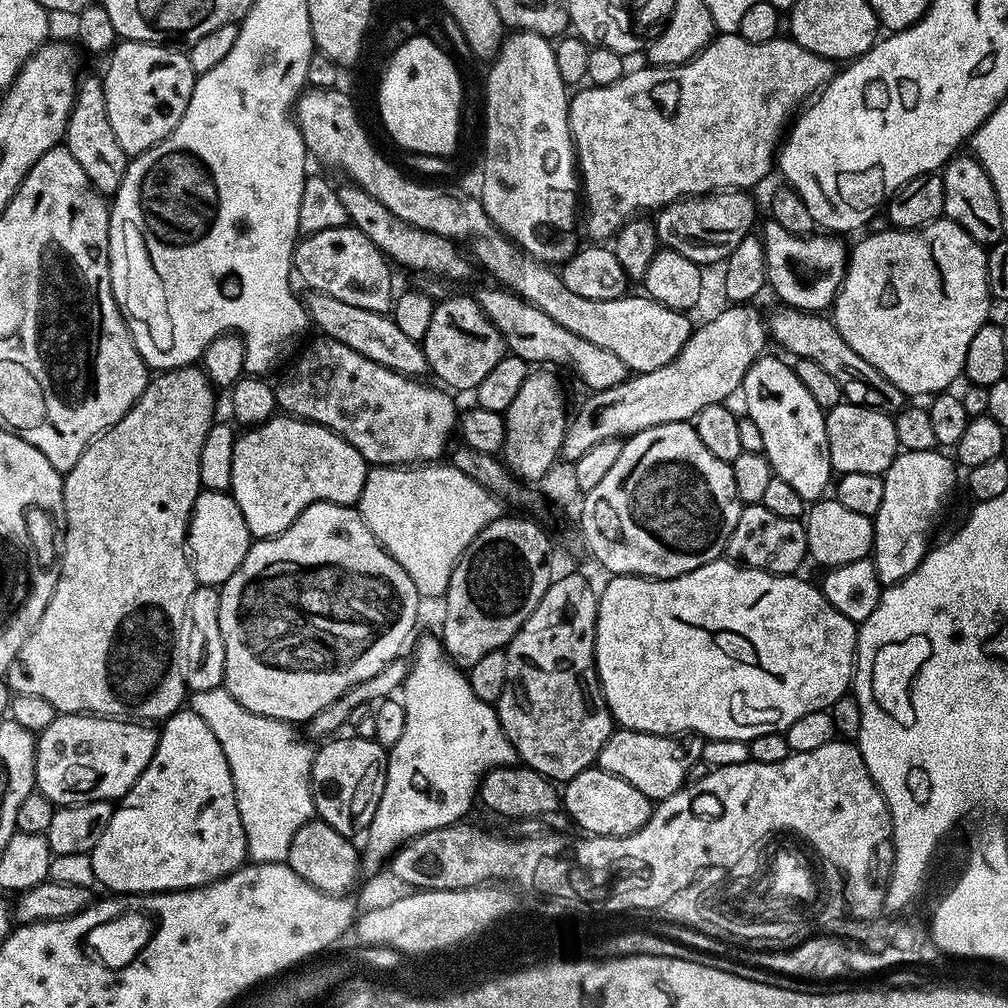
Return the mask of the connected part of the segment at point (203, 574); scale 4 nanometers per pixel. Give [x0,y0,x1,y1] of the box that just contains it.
[186,490,254,586]

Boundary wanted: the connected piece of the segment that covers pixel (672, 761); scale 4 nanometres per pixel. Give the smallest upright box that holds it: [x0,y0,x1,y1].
[595,727,704,802]

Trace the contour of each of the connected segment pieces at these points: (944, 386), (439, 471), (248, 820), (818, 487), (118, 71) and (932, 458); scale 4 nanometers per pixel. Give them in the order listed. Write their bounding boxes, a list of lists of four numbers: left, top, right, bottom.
[[830,218,994,398],[358,462,502,598],[190,686,314,864],[742,354,834,502],[102,40,198,158],[870,450,956,585]]

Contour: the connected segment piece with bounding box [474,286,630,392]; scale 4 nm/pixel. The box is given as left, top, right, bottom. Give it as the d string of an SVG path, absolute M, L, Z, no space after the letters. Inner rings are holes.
M491 287L478 289L474 292L474 298L480 303L486 318L490 318L490 322L494 322L494 326L500 331L511 355L522 358L530 366L561 364L562 367L569 368L592 392L610 390L610 386L628 379L630 370L624 365L622 358L610 354L610 350L602 350L602 346L594 346L594 342L586 342L586 338L578 338L578 334L566 330L566 326L558 326L558 322L554 322L547 314L542 314L538 306L526 302L507 288Z

